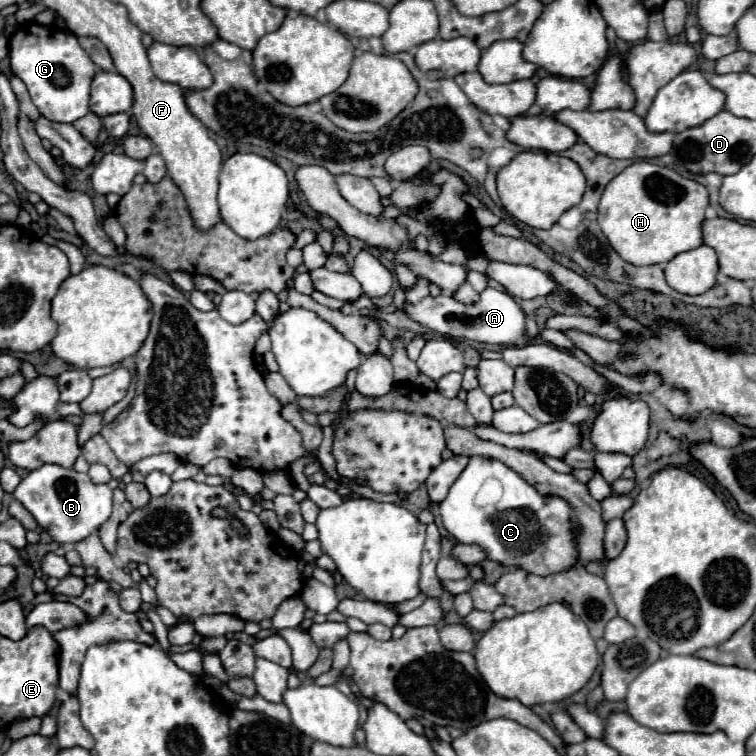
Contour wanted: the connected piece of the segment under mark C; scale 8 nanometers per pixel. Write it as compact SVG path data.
M471 456L467 468L439 506L447 532L461 544L479 544L489 560L525 568L537 576L561 572L577 562L573 532L569 532L569 506L565 500L541 496L499 460Z

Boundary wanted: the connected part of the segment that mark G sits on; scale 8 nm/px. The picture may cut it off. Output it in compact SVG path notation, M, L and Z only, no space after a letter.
M37 22L19 24L9 38L9 58L11 72L25 82L41 116L51 122L75 122L89 112L91 80L97 66L81 48L73 32L55 26L41 26Z

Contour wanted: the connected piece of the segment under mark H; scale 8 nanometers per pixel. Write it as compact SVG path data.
M635 162L615 176L599 204L599 226L613 244L613 250L635 266L665 264L681 252L703 244L701 224L709 192L699 182L687 180L681 174L649 162Z

